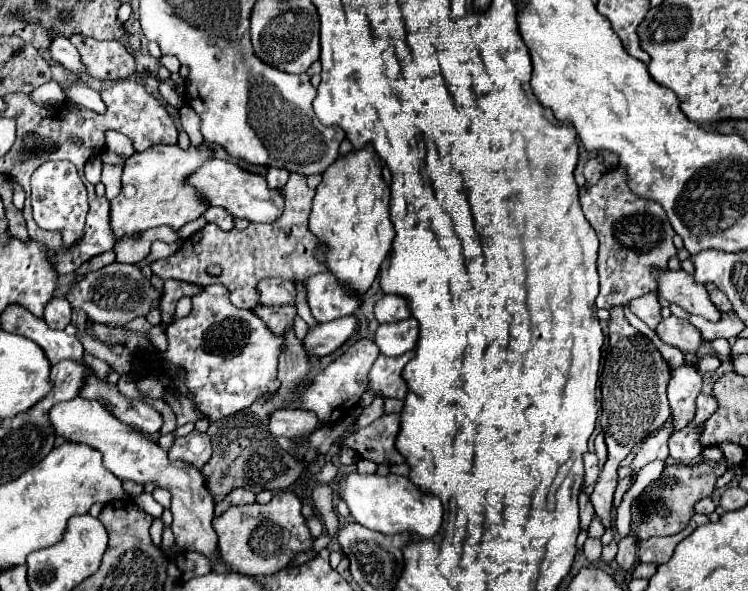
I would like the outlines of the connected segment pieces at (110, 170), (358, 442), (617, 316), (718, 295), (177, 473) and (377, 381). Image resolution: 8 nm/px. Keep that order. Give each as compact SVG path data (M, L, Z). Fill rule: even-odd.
M104 166L102 168L102 184L106 186L106 198L116 198L120 192L120 174L122 166Z
M382 414L378 420L378 430L374 426L364 426L346 440L342 440L340 448L350 448L358 452L362 458L372 460L376 464L400 464L404 458L396 454L394 442L400 428L400 414Z
M616 306L610 308L610 334L608 334L608 352L606 364L602 370L602 412L600 412L600 426L606 436L608 446L608 460L600 472L600 478L590 494L590 502L596 510L604 528L612 528L612 498L618 482L618 466L636 448L648 434L660 430L666 420L670 418L670 404L666 398L666 388L670 380L670 366L662 358L660 350L640 334L624 316L624 308Z
M710 282L706 284L706 290L708 290L708 294L710 294L710 298L712 298L712 302L714 302L714 306L718 310L722 310L722 312L730 312L732 310L732 306L730 306L728 298L722 294L722 290L716 290L716 286L712 286Z
M74 398L68 402L60 402L50 410L52 426L56 426L56 434L86 444L94 450L100 450L104 456L104 466L120 480L132 480L138 484L156 482L156 486L172 492L172 532L176 536L176 544L184 552L200 552L210 560L212 572L228 574L232 572L218 554L218 538L212 530L214 518L214 502L212 496L204 490L204 480L200 478L200 470L192 466L184 466L184 462L170 462L166 452L138 430L128 424L116 420L100 402Z
M414 350L404 352L402 356L396 356L396 358L380 354L368 372L366 392L378 398L400 398L402 400L406 394L406 388L404 388L404 378L400 378L400 370L412 358L414 358Z

